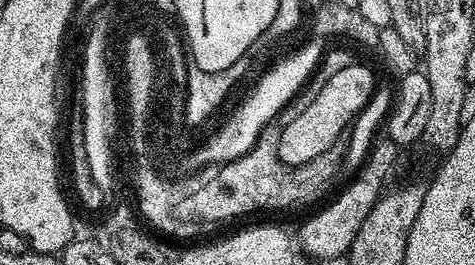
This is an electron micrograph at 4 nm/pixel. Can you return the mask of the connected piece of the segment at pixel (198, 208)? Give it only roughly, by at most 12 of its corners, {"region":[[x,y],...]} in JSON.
{"region":[[325,51],[315,72],[184,213],[210,226],[251,212],[319,205],[345,167],[337,142],[302,166],[278,158],[294,122],[354,56]]}

